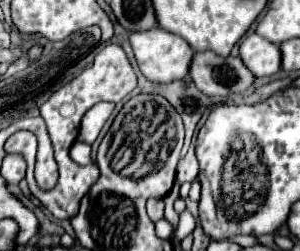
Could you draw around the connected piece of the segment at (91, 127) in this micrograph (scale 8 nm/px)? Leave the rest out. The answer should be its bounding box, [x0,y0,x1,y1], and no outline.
[77,103,115,143]

